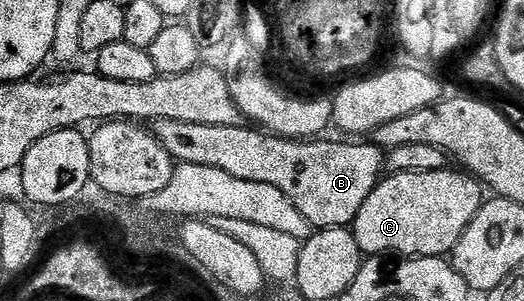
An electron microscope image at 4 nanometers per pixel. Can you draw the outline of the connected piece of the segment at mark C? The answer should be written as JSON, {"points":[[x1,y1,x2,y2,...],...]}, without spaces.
{"points":[[447,166,435,172,396,172,379,180,377,186,372,190,372,194,368,194,364,206,360,206,360,214,354,219,352,225,354,237,362,248,363,253,386,254,382,252,399,252,399,257,402,258,417,258,420,256,436,256,442,258,447,254,453,253,455,246,457,246,460,242,460,238,464,234,464,230,470,225,472,218,476,218,476,214,482,209,484,203,484,195,482,196,482,192,484,193,484,188,475,177,462,170,453,172,452,168,453,167]]}

